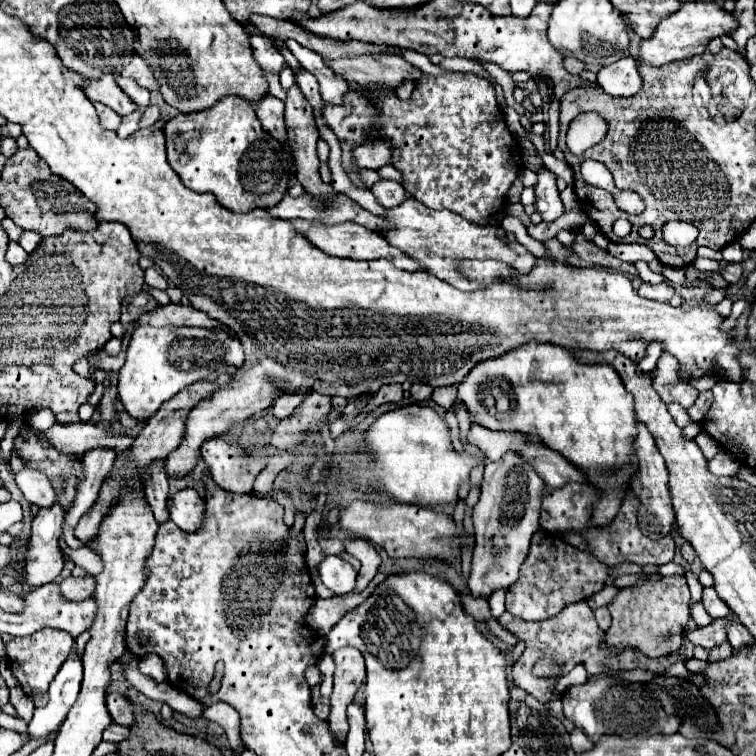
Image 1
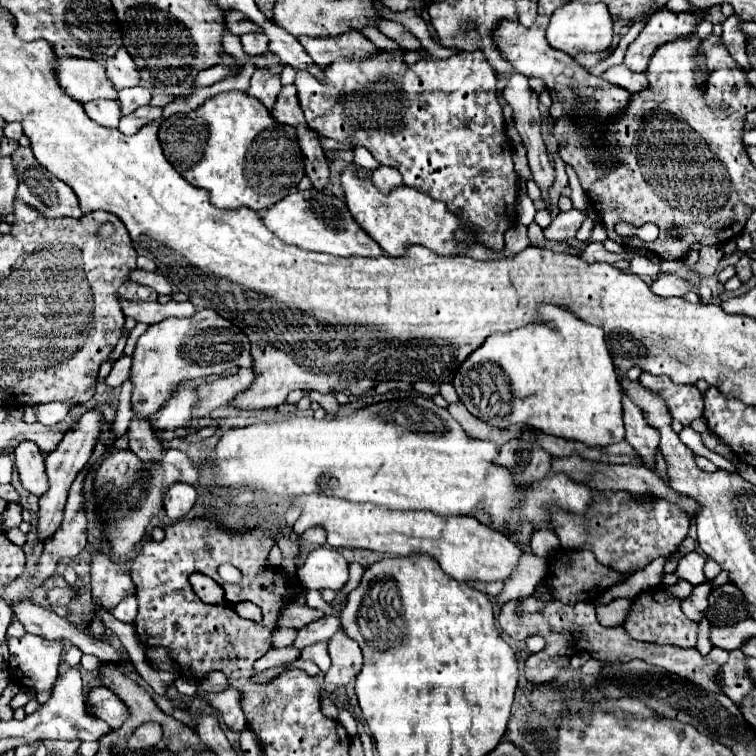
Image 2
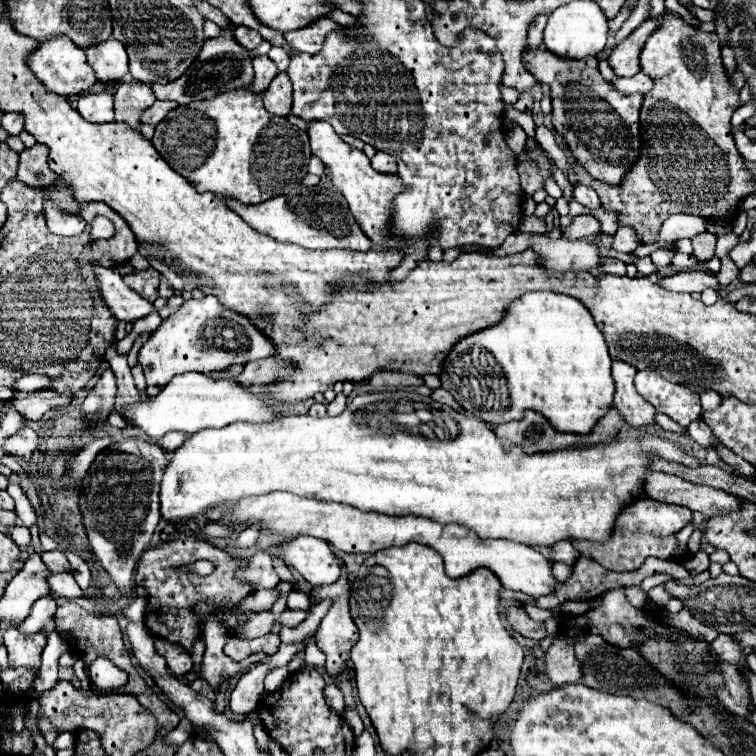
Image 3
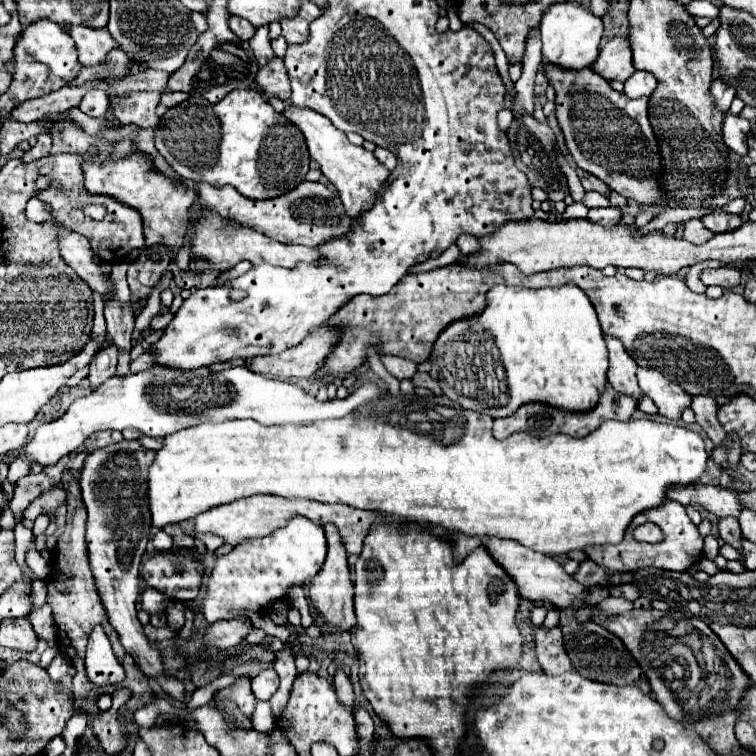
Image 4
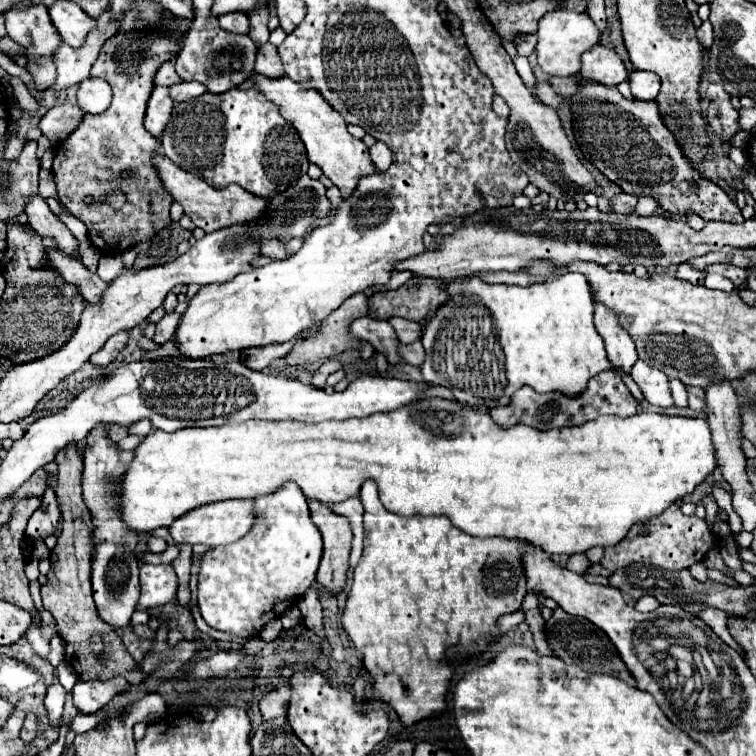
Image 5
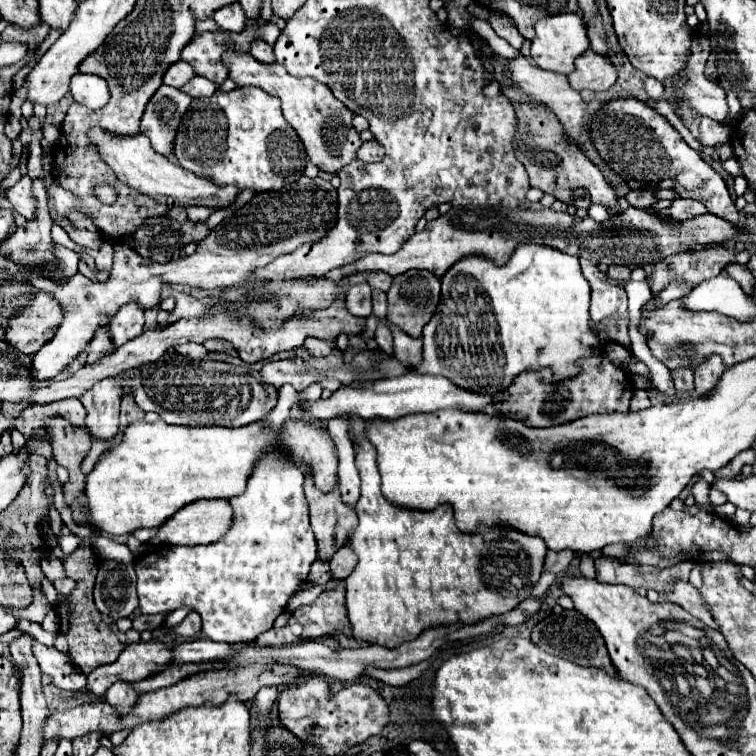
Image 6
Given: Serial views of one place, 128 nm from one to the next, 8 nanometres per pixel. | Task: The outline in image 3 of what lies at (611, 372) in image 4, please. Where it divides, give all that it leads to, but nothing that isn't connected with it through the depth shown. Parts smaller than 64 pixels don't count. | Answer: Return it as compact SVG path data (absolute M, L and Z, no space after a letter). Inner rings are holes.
M612 360L612 378L616 382L616 394L614 394L614 404L620 408L620 414L624 420L632 426L646 426L654 422L654 406L644 400L636 388L634 388L634 376L636 368L622 360Z

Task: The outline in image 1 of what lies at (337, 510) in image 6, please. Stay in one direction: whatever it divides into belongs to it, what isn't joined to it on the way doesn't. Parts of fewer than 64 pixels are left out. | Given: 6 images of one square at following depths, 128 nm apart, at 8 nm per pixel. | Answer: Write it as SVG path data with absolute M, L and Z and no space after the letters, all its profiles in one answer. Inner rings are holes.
M344 648L336 650L332 654L336 672L334 672L334 692L330 696L330 718L328 724L332 728L332 734L336 740L344 742L348 734L348 720L346 720L346 708L352 702L356 690L364 682L366 668L364 668L364 656L356 648Z

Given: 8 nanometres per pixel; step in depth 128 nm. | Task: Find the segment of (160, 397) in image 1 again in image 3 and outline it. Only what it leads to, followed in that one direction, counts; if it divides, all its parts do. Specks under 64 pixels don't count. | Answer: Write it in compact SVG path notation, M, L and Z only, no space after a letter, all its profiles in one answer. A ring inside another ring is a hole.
M208 294L202 300L186 300L170 318L166 318L140 348L138 362L144 368L148 396L156 396L156 392L178 374L210 374L232 364L246 364L248 360L272 356L274 352L276 344L272 344L272 340L258 330L248 316L224 308L214 294Z

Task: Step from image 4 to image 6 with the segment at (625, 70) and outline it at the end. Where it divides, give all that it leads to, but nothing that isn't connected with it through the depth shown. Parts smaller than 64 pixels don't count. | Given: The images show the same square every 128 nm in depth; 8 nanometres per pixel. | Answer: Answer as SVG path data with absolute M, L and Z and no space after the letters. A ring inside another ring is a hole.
M588 50L576 58L576 68L568 74L568 84L574 90L606 92L616 82L616 68L600 54Z

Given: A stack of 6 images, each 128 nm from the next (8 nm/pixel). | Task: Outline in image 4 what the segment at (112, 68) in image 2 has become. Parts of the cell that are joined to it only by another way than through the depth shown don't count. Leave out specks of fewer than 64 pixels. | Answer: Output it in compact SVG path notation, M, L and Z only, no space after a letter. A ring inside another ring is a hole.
M64 26L64 30L72 36L78 50L78 60L84 66L98 66L106 54L118 44L108 36L106 28L90 28L90 26Z

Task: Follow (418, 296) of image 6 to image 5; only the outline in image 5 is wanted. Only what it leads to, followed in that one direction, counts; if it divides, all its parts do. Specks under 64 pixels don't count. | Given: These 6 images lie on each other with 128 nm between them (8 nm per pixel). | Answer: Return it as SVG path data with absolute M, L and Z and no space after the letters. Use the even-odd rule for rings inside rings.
M392 316L388 322L390 322L392 328L396 328L396 336L398 336L400 344L412 344L412 342L420 340L424 320L412 322L412 320L406 320L406 318L400 318L400 316Z

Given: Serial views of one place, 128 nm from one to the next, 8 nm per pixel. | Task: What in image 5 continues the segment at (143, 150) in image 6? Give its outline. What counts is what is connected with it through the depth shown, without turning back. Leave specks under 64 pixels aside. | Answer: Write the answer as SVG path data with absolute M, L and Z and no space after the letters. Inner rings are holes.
M154 152L152 154L152 166L154 166L164 190L172 196L174 202L178 202L184 208L184 212L194 220L194 224L198 228L202 228L204 232L212 232L216 228L226 228L228 224L240 224L240 220L252 220L252 216L260 216L260 212L264 212L266 200L252 196L250 192L246 192L244 188L240 188L236 184L230 184L228 188L222 188L222 190L212 188L210 184L196 178L194 174L178 168L164 154Z

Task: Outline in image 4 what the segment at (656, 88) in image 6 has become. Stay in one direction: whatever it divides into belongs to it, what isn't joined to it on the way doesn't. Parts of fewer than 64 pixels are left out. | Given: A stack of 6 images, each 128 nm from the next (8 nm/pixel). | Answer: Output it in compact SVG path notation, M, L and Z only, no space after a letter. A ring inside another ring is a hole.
M634 72L624 82L624 94L628 98L642 98L642 96L652 96L656 90L656 78L650 72Z

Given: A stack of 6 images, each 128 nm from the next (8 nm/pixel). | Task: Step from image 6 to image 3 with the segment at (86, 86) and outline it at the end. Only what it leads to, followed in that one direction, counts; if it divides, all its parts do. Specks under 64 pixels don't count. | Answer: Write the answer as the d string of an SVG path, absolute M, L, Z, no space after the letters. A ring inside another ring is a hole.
M86 94L78 98L78 112L88 122L112 122L112 96L110 94Z

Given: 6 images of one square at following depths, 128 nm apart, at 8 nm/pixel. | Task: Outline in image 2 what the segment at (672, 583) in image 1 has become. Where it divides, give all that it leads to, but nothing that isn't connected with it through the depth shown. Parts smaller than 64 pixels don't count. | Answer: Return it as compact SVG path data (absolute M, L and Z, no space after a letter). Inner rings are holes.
M662 588L644 592L632 602L630 614L624 620L624 628L636 640L656 642L656 644L676 644L682 648L696 646L696 622L686 618L684 612L680 610L680 600L672 598Z

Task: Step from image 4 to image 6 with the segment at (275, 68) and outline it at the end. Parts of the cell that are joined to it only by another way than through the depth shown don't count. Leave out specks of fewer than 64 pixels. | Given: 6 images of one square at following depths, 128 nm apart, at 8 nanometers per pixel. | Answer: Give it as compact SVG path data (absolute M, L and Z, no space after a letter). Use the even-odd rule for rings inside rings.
M258 38L258 40L252 40L250 52L252 52L252 56L256 56L256 60L264 60L264 62L276 60L276 58L274 58L274 52L272 52L272 46L266 44L266 42L260 40L260 38Z

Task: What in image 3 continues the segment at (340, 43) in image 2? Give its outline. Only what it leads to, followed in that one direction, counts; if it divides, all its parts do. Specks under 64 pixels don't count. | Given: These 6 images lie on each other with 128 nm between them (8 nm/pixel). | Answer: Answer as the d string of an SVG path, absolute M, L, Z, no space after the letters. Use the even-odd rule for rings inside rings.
M318 18L318 20L310 22L304 28L284 32L284 38L292 46L294 52L312 54L312 52L320 52L320 44L324 40L324 32L330 32L332 28L340 28L340 26L330 18Z

